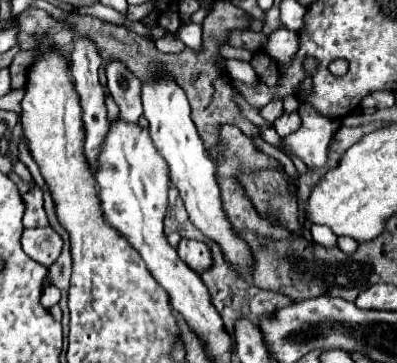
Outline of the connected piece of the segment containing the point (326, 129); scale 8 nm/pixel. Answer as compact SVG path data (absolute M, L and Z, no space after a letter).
M303 101L299 105L299 115L303 119L301 129L287 135L279 149L287 157L299 157L309 169L323 169L327 163L327 147L331 135L341 127L341 123L331 123L331 119L317 115L309 103Z

